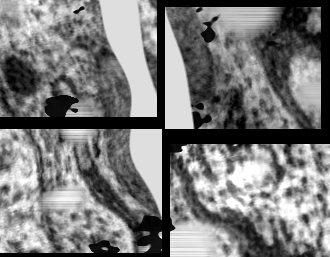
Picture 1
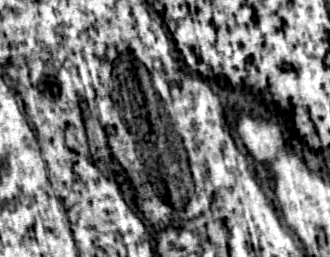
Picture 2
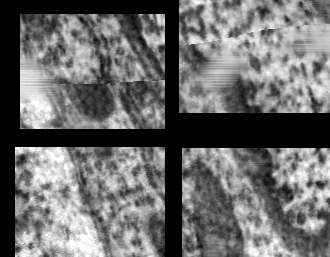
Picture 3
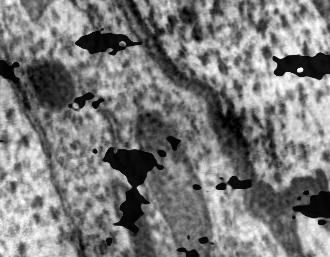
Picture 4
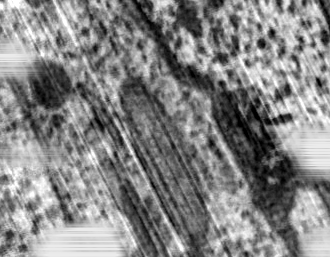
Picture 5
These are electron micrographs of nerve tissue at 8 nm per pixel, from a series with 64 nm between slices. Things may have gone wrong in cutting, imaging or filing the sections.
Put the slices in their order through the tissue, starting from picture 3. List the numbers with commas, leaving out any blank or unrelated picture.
3, 4, 5, 1, 2

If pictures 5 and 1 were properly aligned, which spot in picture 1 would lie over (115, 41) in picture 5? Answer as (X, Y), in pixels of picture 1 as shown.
(88, 32)

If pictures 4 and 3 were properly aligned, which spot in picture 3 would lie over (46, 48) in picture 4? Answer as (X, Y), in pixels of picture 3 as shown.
(50, 62)

